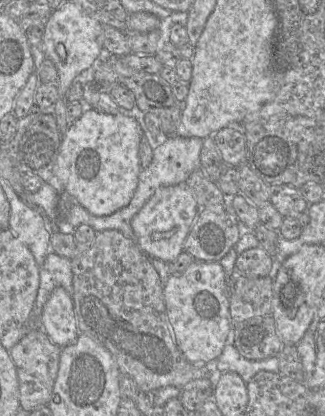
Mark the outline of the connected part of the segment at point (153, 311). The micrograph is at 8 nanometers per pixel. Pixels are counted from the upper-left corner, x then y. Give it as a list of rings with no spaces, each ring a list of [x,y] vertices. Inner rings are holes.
[[[108,229],[96,233],[94,242],[86,251],[78,251],[76,245],[76,254],[70,260],[73,272],[73,304],[77,319],[77,326],[80,334],[84,334],[107,349],[115,359],[121,374],[129,375],[136,383],[140,391],[156,391],[166,386],[175,386],[182,389],[189,382],[207,379],[209,381],[209,371],[205,362],[190,362],[178,349],[173,338],[169,325],[165,301],[164,301],[164,285],[152,264],[151,258],[142,251],[135,239],[125,237],[120,231]]]

